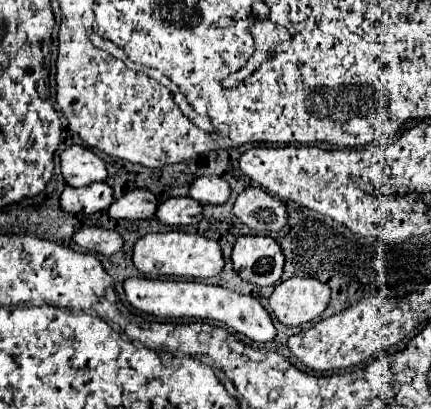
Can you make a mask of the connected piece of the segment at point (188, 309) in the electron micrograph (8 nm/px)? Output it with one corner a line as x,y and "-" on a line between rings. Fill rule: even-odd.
129,278
125,280
127,302
143,312
157,318
201,318
201,320
219,320
229,328
245,334
253,342
271,342
275,340
275,326
269,312
251,296
237,294
223,286
209,286
201,282
175,282
175,280
149,280
149,278

